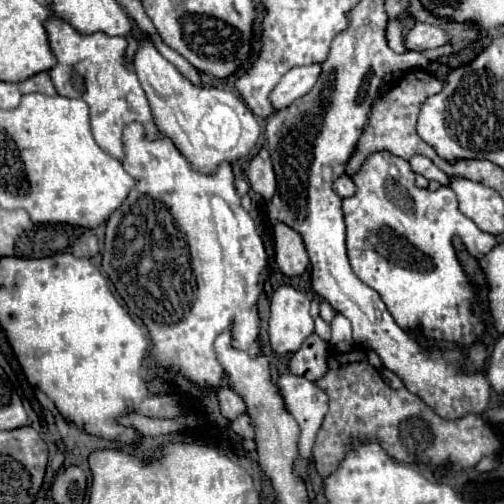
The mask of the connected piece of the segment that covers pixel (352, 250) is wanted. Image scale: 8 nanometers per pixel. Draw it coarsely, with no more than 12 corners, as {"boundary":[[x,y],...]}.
{"boundary":[[372,153],[344,199],[348,259],[406,333],[480,371],[486,311],[452,237],[498,243],[450,187]]}

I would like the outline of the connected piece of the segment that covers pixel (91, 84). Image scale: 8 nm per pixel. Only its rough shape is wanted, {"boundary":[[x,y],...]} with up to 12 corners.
{"boundary":[[44,23],[60,95],[88,103],[94,139],[124,157],[124,125],[158,137],[126,37]]}

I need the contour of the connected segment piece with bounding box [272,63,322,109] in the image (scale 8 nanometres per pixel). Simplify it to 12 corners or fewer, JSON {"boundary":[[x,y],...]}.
{"boundary":[[318,63],[290,69],[272,91],[274,109],[306,95],[318,81]]}

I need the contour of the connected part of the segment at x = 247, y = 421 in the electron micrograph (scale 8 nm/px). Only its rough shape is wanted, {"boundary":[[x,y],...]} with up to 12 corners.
{"boundary":[[248,413],[230,423],[244,439],[254,439],[254,423]]}

